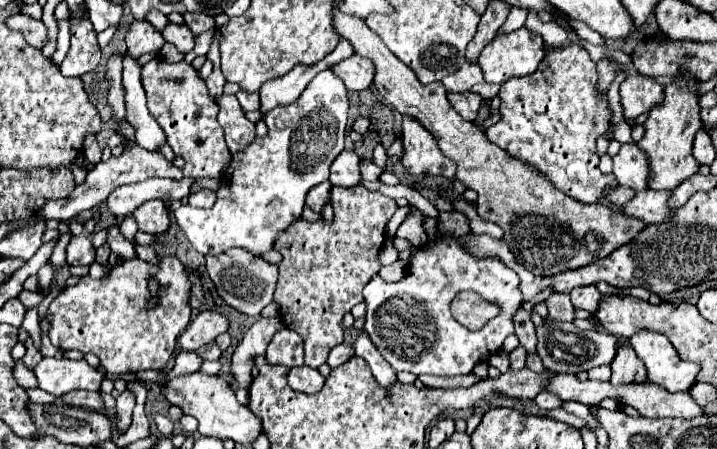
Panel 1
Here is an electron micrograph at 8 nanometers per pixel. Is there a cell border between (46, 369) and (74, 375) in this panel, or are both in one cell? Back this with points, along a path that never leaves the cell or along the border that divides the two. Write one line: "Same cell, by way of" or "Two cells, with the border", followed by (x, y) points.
Same cell, by way of (61, 368)

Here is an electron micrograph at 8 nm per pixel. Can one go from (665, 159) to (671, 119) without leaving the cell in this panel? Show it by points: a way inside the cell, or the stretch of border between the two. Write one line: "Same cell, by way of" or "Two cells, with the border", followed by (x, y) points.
Same cell, by way of (674, 133)

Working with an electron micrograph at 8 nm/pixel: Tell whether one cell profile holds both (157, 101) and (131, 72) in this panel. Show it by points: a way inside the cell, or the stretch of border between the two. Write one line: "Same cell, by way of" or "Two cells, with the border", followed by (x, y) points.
Two cells, with the border (142, 67), (141, 82), (147, 97), (147, 106), (154, 119), (158, 122), (158, 125), (164, 130), (166, 144)

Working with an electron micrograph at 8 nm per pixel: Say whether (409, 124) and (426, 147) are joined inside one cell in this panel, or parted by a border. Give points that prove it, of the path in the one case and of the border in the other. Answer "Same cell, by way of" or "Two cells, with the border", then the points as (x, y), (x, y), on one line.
Same cell, by way of (426, 144)

